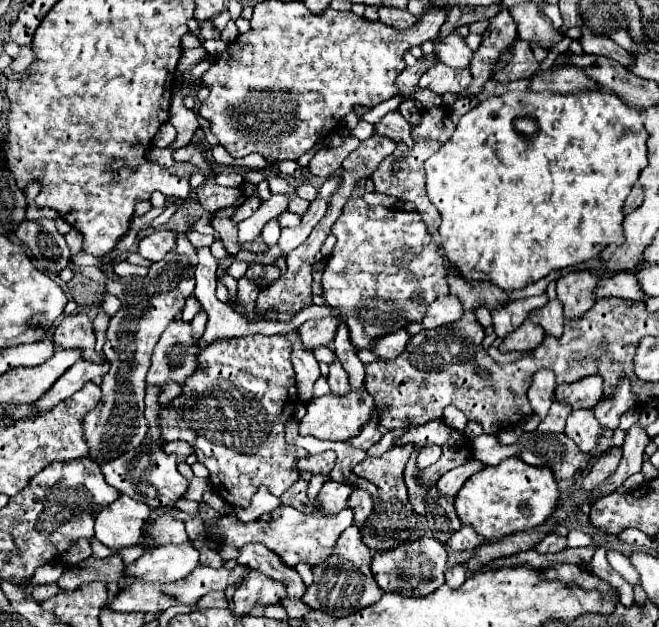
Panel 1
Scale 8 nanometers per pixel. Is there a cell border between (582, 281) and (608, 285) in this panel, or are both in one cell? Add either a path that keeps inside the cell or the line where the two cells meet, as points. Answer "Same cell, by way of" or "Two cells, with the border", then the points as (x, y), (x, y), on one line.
Two cells, with the border (595, 301), (595, 298), (593, 297), (593, 291), (595, 290), (596, 284), (602, 279), (602, 276)

